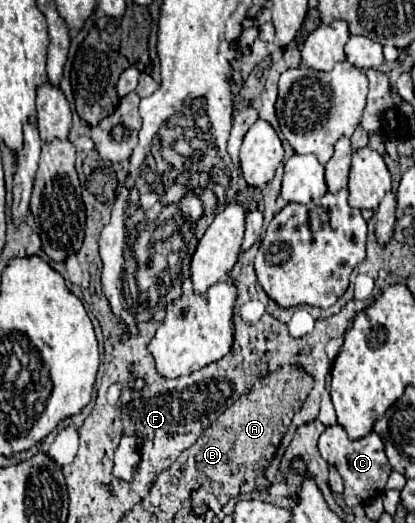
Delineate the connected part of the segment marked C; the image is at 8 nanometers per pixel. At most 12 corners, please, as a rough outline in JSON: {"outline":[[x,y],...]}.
{"outline":[[340,424],[318,450],[344,480],[344,502],[382,494],[392,468],[376,432],[350,440]]}

